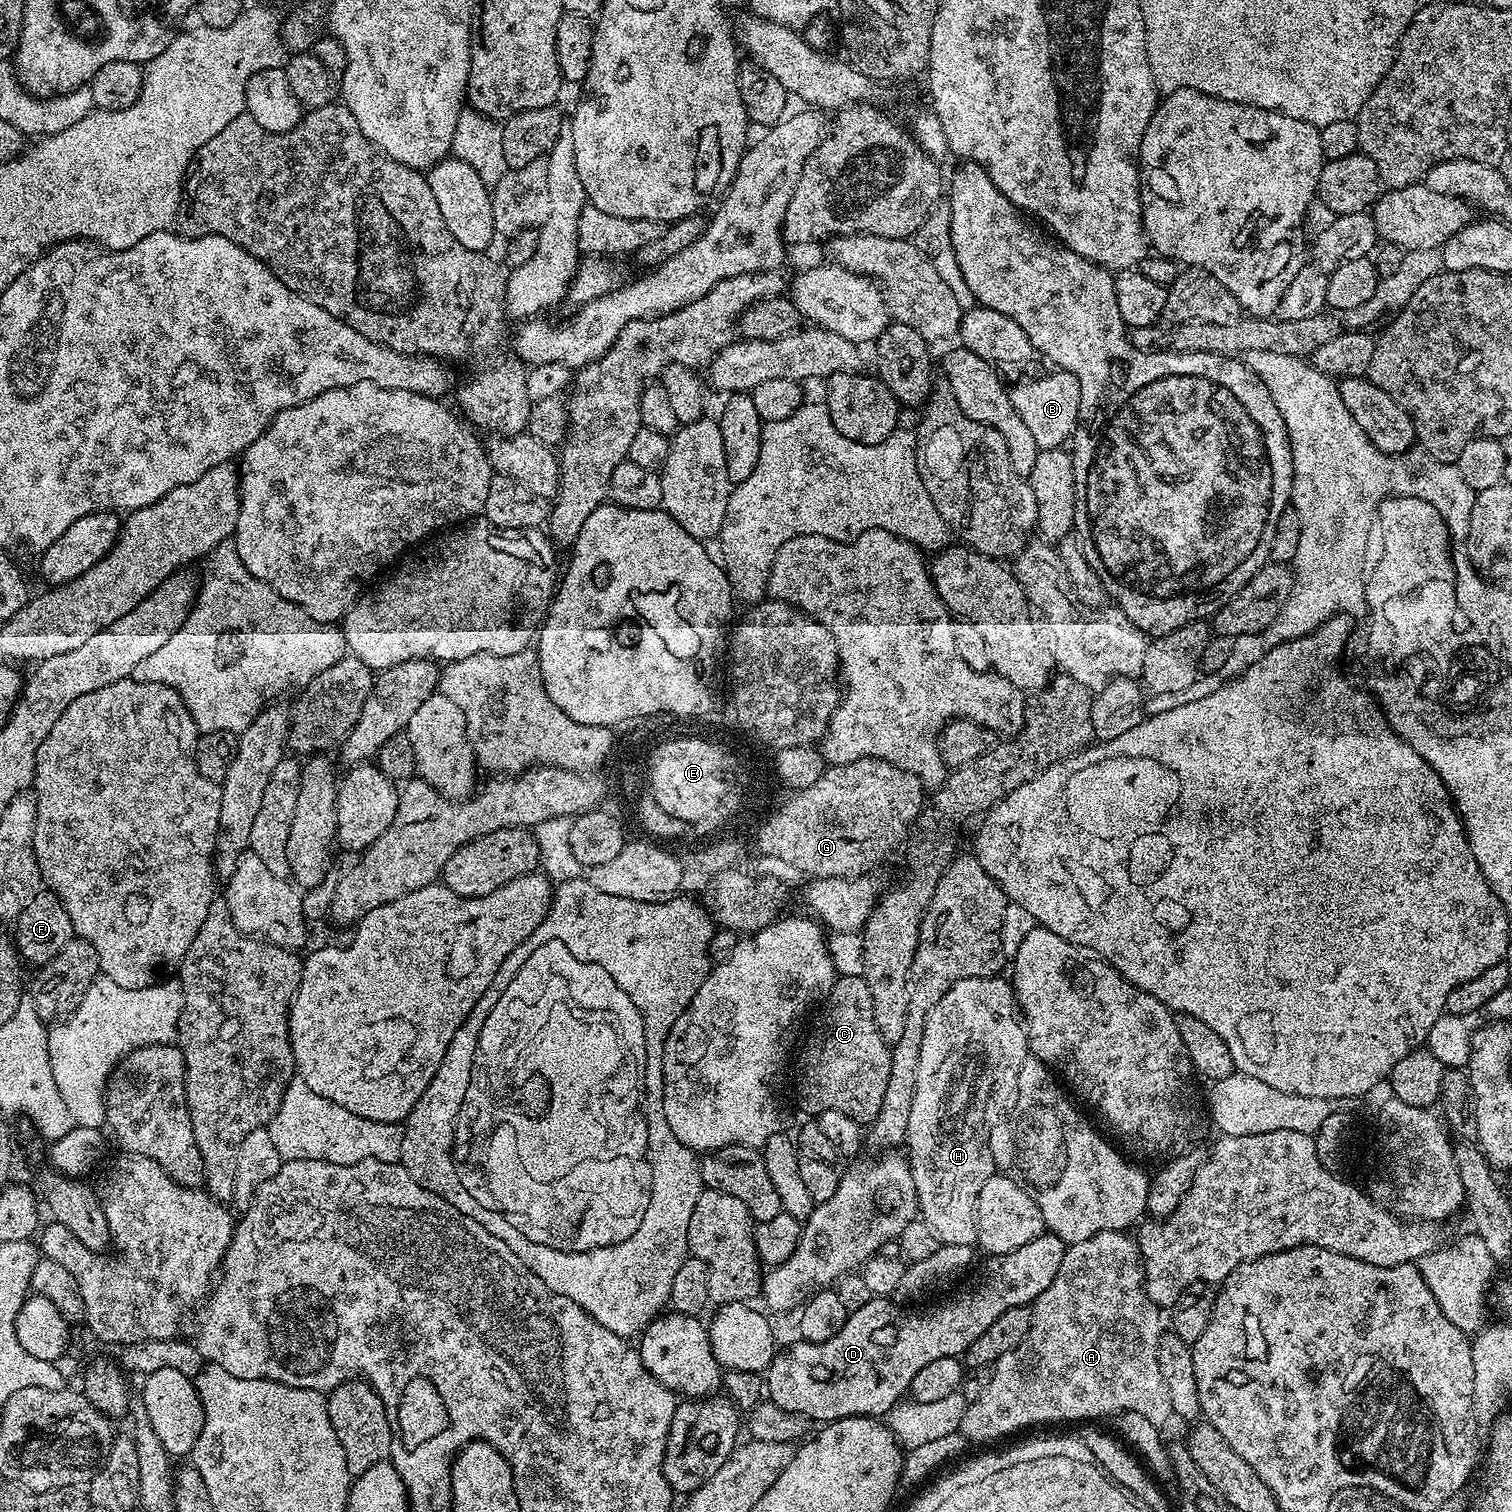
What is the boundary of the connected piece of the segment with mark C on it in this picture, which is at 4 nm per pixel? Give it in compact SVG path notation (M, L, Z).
M837 976L819 1008L816 1025L809 1030L796 1060L796 1100L804 1112L842 1110L842 1114L868 1126L882 1110L892 1061L890 1045L874 1026L870 986L863 976Z

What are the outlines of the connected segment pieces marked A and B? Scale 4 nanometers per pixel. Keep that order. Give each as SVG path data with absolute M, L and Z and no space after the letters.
M1127 1231L1099 1232L1086 1238L1086 1242L1065 1247L1054 1282L1030 1305L1032 1321L1026 1338L991 1365L990 1386L964 1412L959 1431L969 1441L1000 1440L1031 1424L1052 1424L1055 1420L1092 1422L1095 1416L1112 1418L1122 1412L1146 1414L1157 1426L1164 1426L1170 1419L1170 1393L1158 1368L1162 1312L1146 1294L1140 1246L1128 1235Z
M1052 370L1049 376L1040 376L1037 380L1024 380L1021 384L1011 385L1010 395L1014 410L1026 422L1034 442L1040 449L1061 448L1071 441L1080 422L1080 403L1082 394L1078 386L1078 378L1063 370Z

